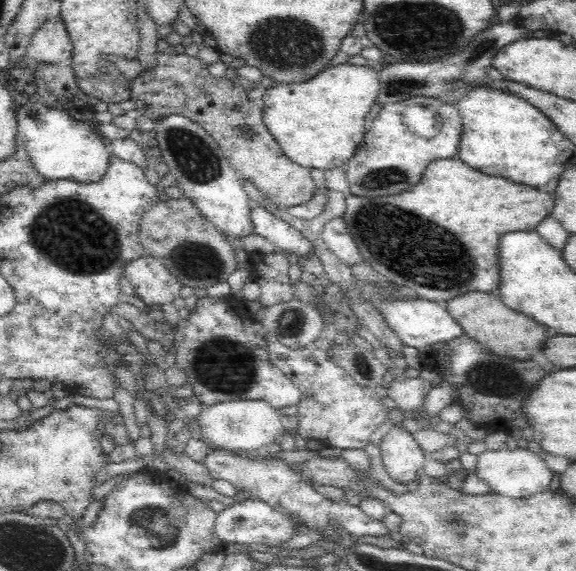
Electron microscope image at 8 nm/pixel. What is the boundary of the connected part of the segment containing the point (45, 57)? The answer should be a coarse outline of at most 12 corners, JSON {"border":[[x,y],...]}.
{"border":[[60,16],[32,35],[24,65],[56,65],[73,46]]}

